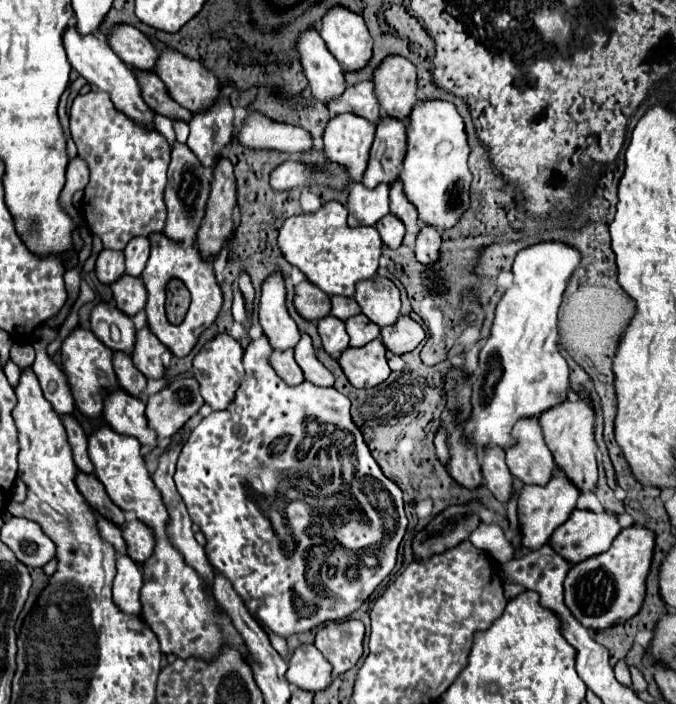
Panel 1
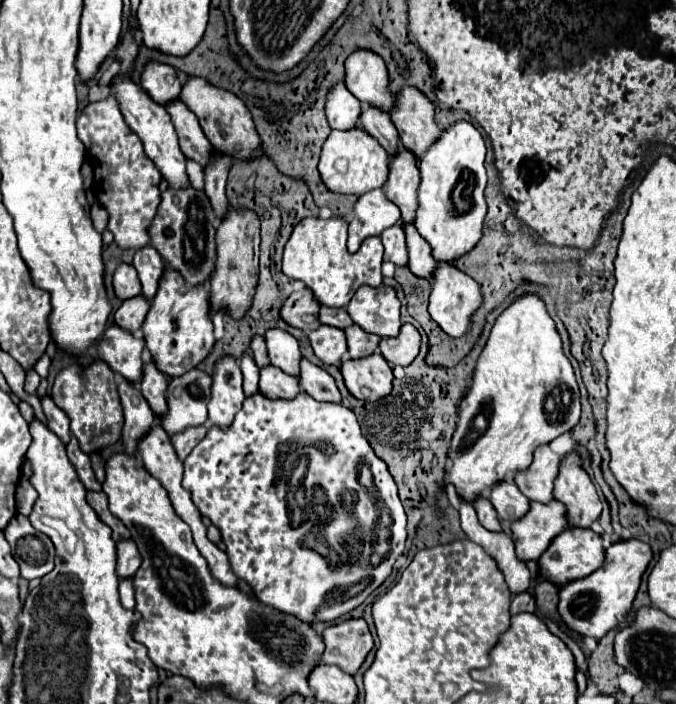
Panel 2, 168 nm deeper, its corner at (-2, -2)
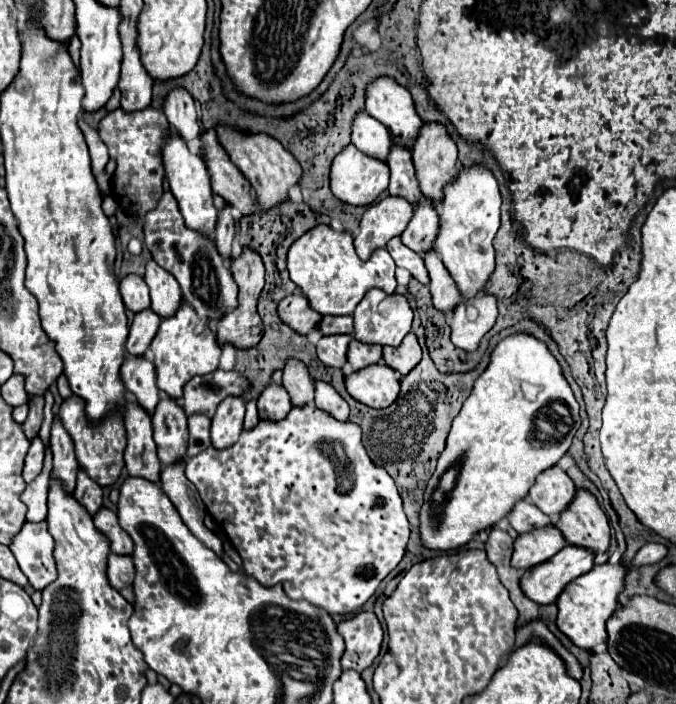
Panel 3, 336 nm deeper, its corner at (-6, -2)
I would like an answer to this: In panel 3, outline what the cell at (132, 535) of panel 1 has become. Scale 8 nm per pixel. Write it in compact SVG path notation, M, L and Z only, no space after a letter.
M111 552L109 562L107 562L107 574L109 574L109 582L115 590L129 586L135 578L133 558L129 554L113 554Z

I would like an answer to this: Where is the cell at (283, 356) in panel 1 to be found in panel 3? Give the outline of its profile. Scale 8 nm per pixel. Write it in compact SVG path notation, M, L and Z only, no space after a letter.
M269 382L269 386L261 392L257 400L257 408L259 408L259 418L281 420L291 410L291 398L281 384Z

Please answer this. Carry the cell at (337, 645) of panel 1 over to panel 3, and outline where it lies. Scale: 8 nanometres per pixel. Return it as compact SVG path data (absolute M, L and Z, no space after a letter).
M359 612L353 618L339 622L337 632L345 640L341 668L355 672L369 668L377 658L383 640L383 630L375 612Z

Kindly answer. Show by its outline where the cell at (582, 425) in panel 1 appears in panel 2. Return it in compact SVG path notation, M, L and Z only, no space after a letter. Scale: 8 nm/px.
M569 454L561 462L561 476L555 482L555 500L565 506L567 524L573 528L591 528L601 516L601 500L595 484L581 466L577 454Z

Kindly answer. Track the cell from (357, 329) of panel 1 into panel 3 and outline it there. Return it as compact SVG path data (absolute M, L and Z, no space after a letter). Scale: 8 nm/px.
M353 338L347 354L347 362L353 366L353 370L361 370L369 364L377 364L379 360L381 360L381 346L369 346Z

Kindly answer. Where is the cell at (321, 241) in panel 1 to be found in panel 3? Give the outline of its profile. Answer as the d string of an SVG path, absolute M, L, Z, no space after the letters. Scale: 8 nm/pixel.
M317 224L313 230L307 230L291 248L289 248L289 254L287 254L287 270L289 270L289 276L291 280L303 290L303 294L307 296L309 304L313 310L317 310L319 314L333 314L333 316L339 316L339 314L353 314L355 306L361 302L361 298L365 296L367 290L371 288L381 288L385 294L393 294L395 292L395 262L393 258L387 254L387 250L375 250L371 254L369 260L361 260L357 254L355 254L355 248L353 248L353 238L351 234L347 232L337 232L333 230L331 226L327 224Z

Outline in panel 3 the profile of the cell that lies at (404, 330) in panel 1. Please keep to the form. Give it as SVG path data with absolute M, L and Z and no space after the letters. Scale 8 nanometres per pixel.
M409 332L401 346L385 346L383 348L383 360L387 366L397 370L399 374L409 374L421 360L421 346L415 338L415 332Z

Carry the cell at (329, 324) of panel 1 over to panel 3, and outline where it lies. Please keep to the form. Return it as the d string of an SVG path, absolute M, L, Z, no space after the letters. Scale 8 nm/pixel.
M335 334L335 336L323 336L317 342L317 358L325 364L325 366L333 366L333 368L341 368L345 364L345 356L347 356L347 344L351 342L351 334Z

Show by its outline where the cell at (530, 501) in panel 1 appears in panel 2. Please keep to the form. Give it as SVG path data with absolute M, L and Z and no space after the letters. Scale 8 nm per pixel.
M551 500L549 504L531 502L527 516L511 524L517 558L525 564L539 560L551 540L565 528L565 510L557 500Z

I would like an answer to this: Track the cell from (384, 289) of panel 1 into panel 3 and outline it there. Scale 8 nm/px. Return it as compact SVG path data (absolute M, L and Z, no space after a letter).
M369 290L365 298L357 304L355 312L355 338L367 344L381 344L381 346L399 346L403 336L409 332L413 322L413 310L405 296L401 294L385 294L383 290Z

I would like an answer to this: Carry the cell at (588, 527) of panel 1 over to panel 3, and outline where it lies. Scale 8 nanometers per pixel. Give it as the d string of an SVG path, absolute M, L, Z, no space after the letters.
M567 546L543 564L529 568L521 578L523 592L537 604L551 604L577 576L593 568L595 554L583 546Z

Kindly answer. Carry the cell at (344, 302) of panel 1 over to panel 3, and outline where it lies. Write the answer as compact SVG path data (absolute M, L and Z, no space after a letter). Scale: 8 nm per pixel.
M323 316L319 324L321 334L351 334L353 332L353 318L351 316Z

